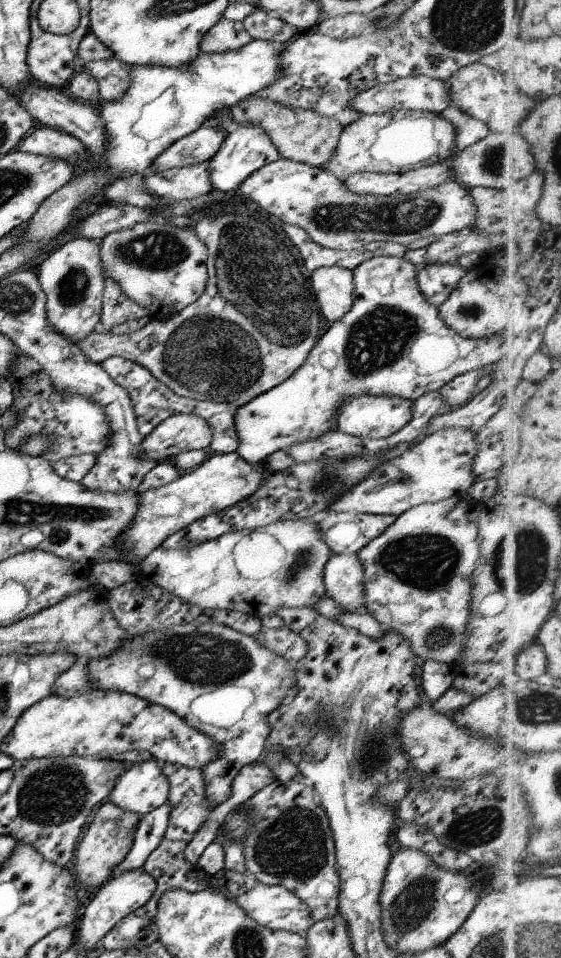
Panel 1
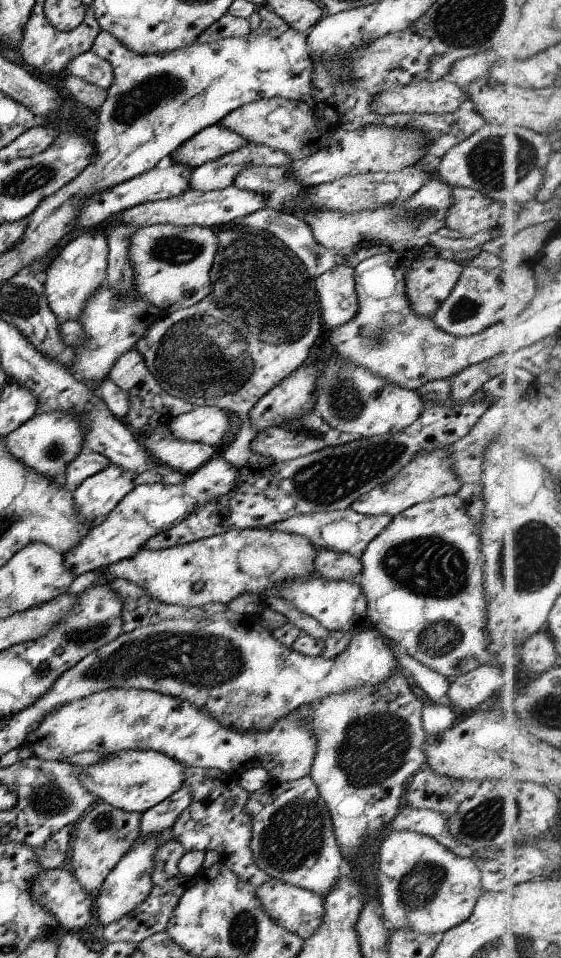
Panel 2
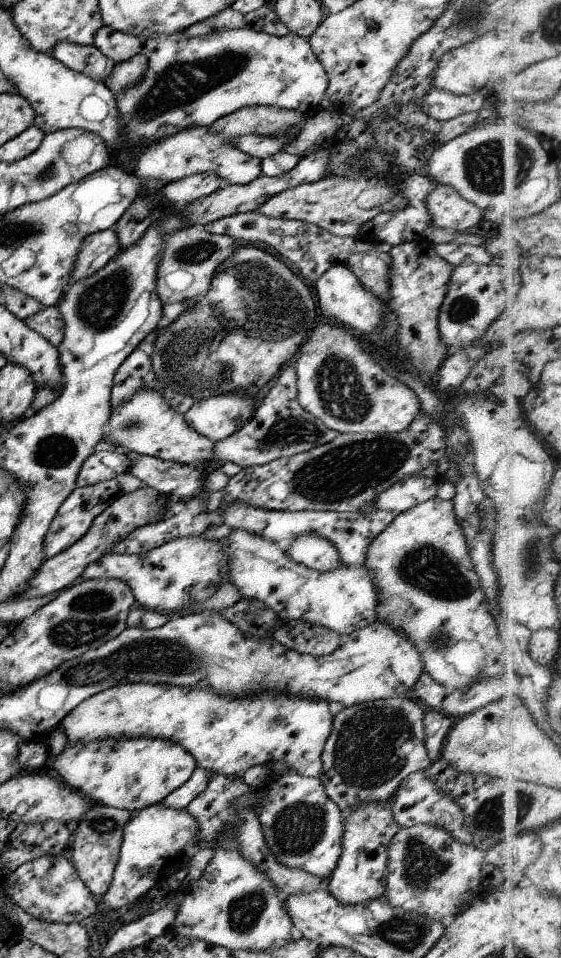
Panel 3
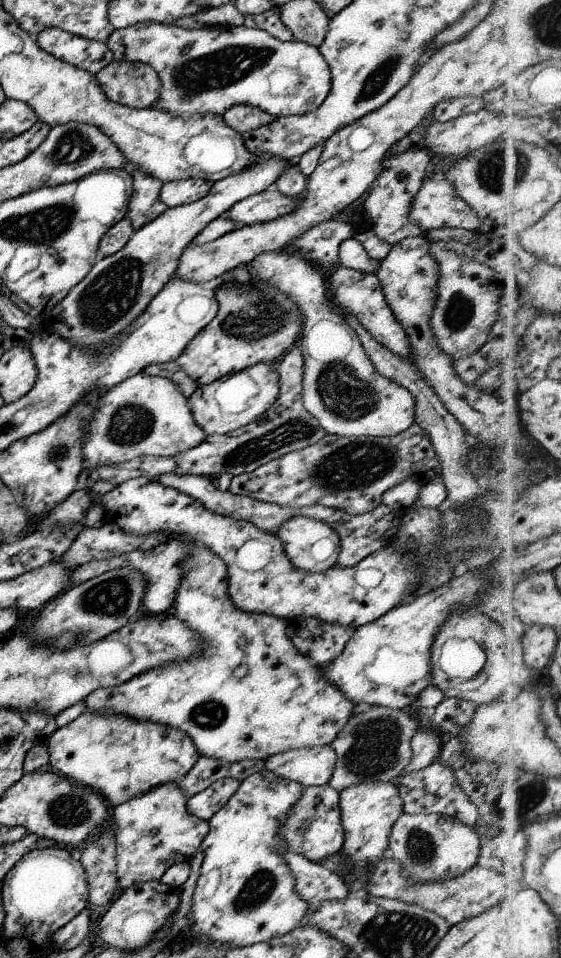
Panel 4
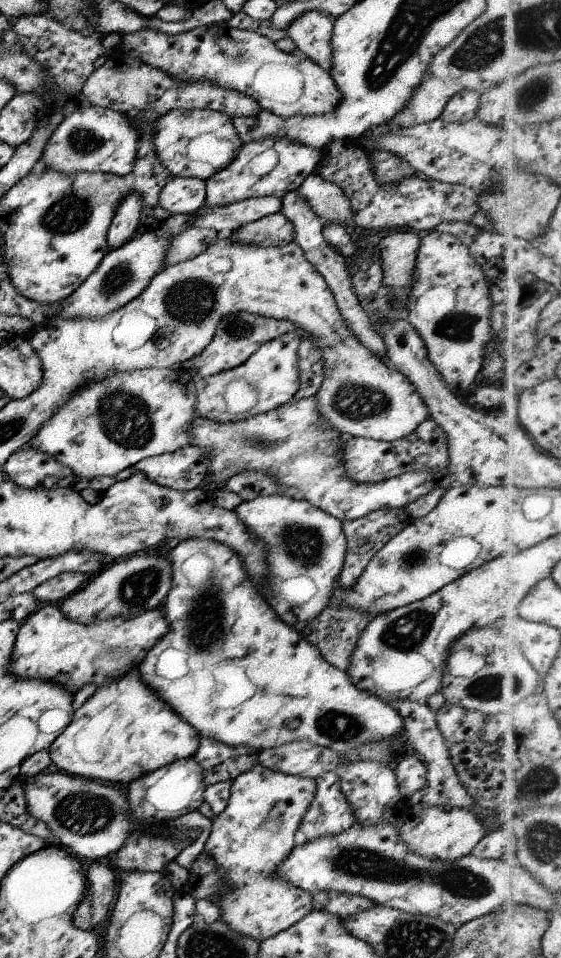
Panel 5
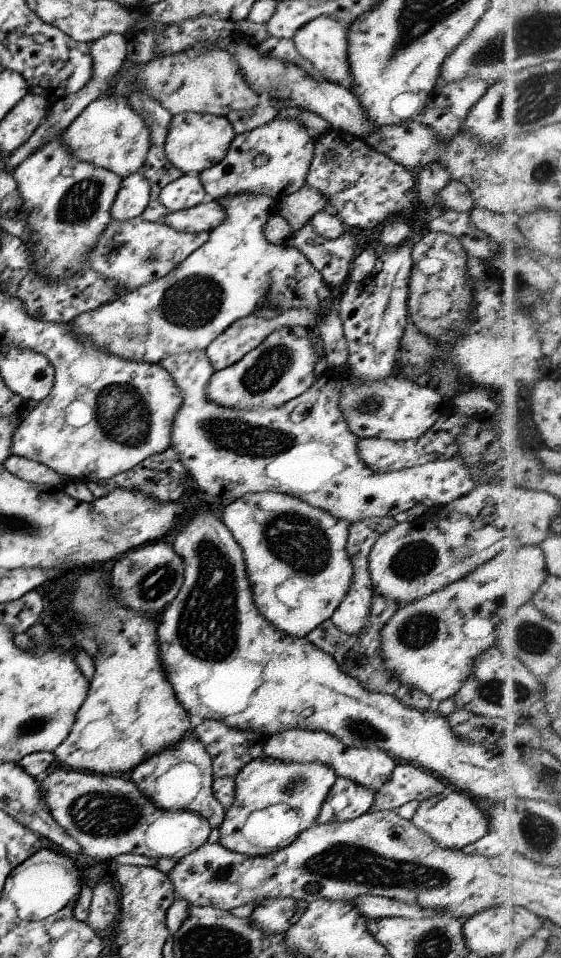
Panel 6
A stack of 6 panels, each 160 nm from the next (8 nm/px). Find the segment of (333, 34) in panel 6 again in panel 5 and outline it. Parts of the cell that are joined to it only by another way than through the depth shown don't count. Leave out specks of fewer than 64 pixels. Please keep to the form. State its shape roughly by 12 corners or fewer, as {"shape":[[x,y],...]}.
{"shape":[[300,14],[286,28],[295,48],[330,70],[333,19]]}

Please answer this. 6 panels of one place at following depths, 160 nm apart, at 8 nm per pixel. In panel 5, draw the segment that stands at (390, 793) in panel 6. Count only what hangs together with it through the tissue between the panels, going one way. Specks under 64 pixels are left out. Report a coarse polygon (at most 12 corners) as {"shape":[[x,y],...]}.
{"shape":[[405,752],[393,771],[403,798],[426,783],[424,762]]}

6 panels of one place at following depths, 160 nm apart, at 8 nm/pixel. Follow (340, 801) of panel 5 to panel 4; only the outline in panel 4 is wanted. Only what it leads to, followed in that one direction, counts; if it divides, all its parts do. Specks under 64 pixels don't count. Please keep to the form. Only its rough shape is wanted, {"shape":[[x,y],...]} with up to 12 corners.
{"shape":[[303,787],[278,826],[287,850],[323,863],[340,852],[338,792]]}

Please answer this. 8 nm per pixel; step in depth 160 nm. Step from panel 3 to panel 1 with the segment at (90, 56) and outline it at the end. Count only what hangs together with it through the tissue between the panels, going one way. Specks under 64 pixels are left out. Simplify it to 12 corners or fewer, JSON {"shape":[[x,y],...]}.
{"shape":[[118,59],[90,61],[100,103],[119,100],[129,88],[129,65]]}

